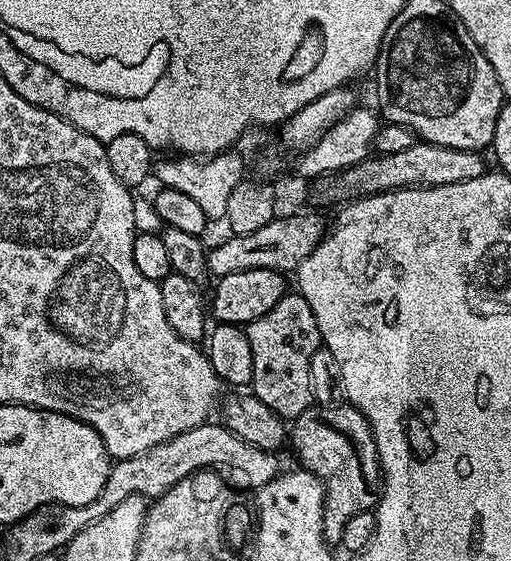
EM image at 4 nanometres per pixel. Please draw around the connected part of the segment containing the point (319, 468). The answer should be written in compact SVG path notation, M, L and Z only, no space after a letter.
M314 403L298 417L293 418L288 429L288 445L289 448L294 448L294 453L298 456L297 464L321 479L326 492L322 533L326 536L327 542L341 542L346 518L371 512L377 506L382 491L382 469L378 465L378 452L368 419L357 407L349 403L332 405Z

